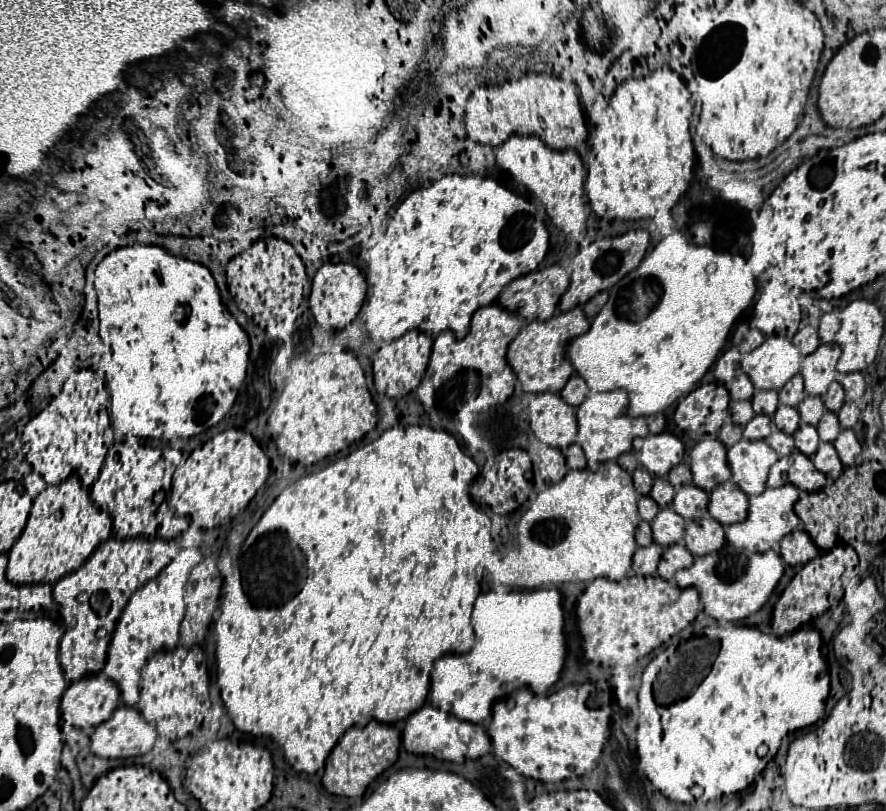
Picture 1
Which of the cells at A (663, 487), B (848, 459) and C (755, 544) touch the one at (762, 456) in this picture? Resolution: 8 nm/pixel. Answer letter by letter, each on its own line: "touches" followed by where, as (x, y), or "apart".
A: apart
B: apart
C: touches (758, 493)

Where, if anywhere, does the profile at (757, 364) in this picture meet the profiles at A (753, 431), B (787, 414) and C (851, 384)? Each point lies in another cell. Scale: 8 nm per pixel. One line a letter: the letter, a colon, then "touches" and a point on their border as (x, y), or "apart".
A: apart
B: apart
C: apart

